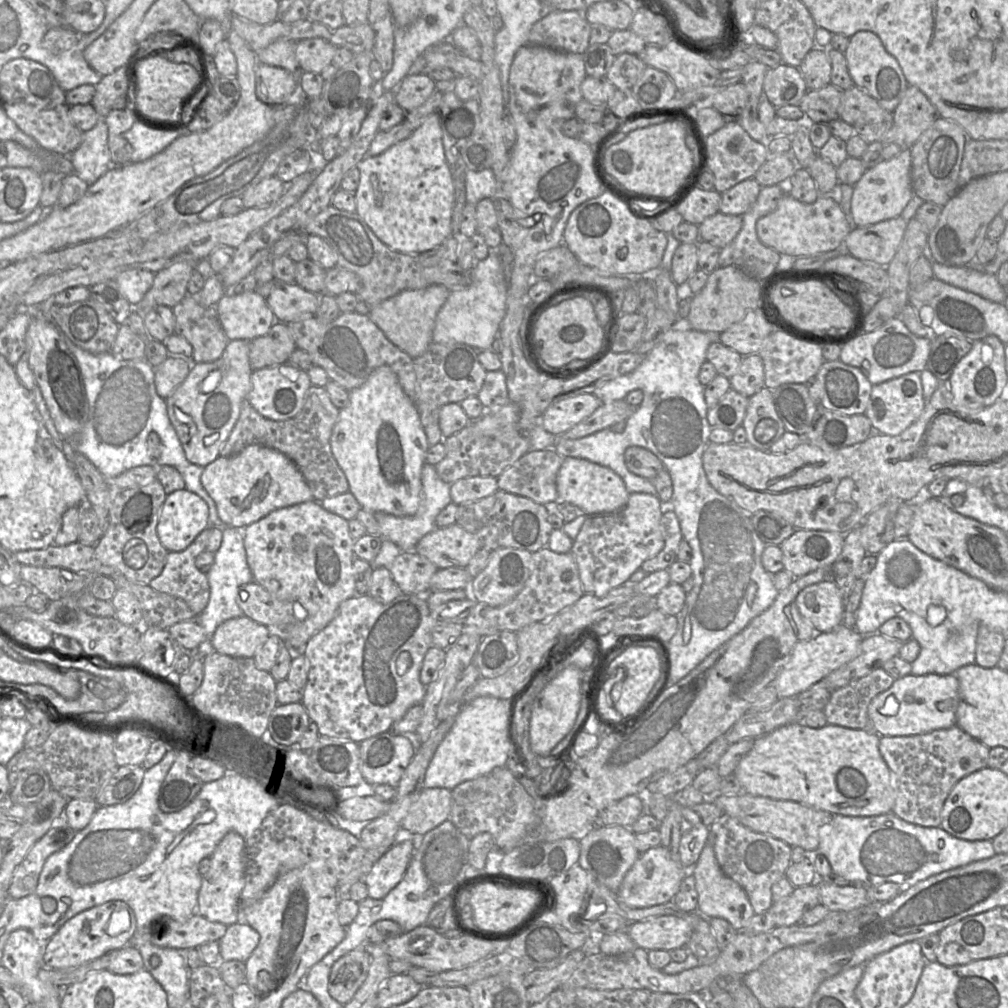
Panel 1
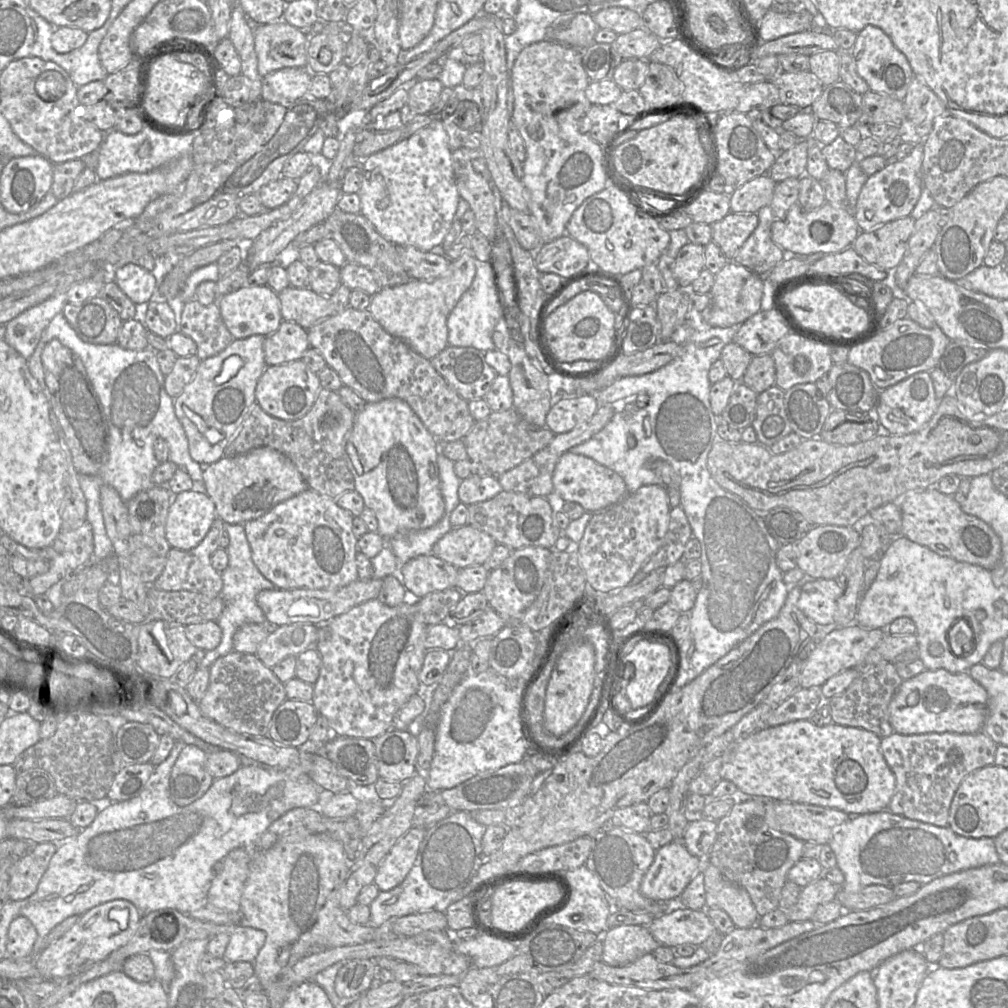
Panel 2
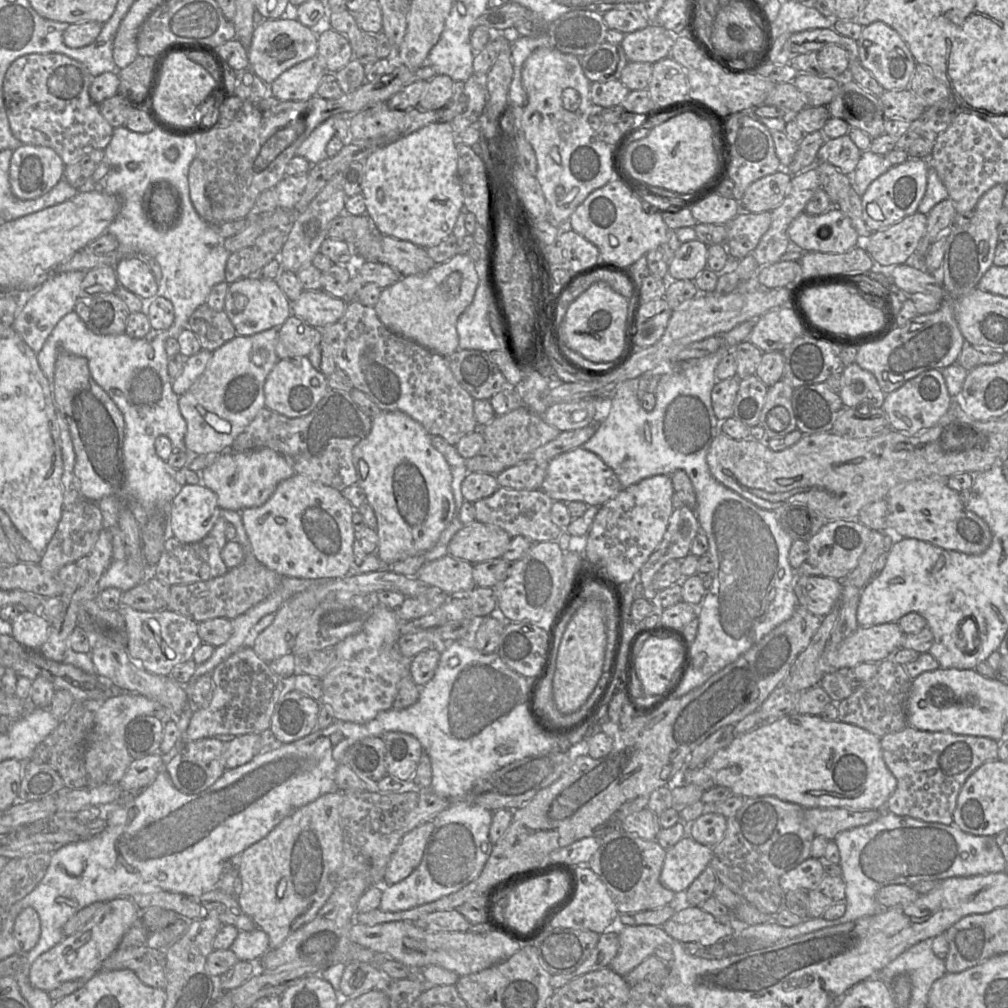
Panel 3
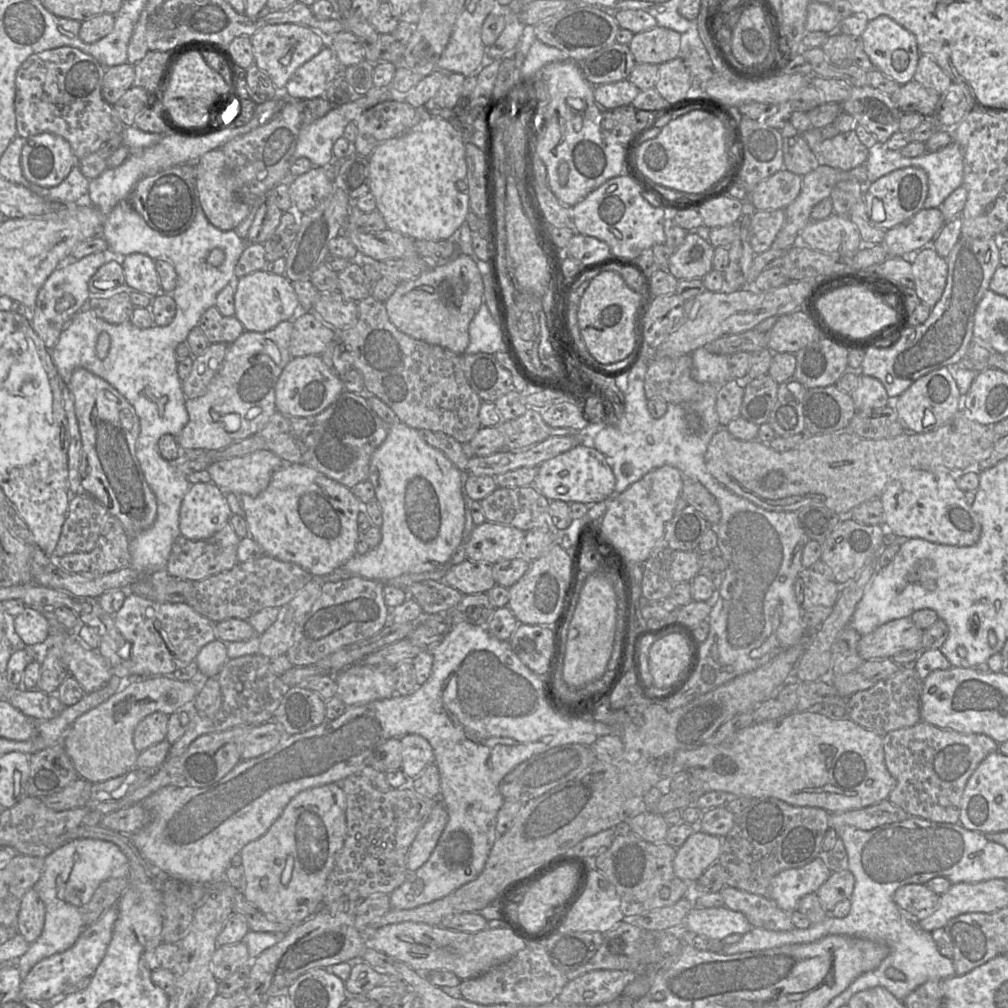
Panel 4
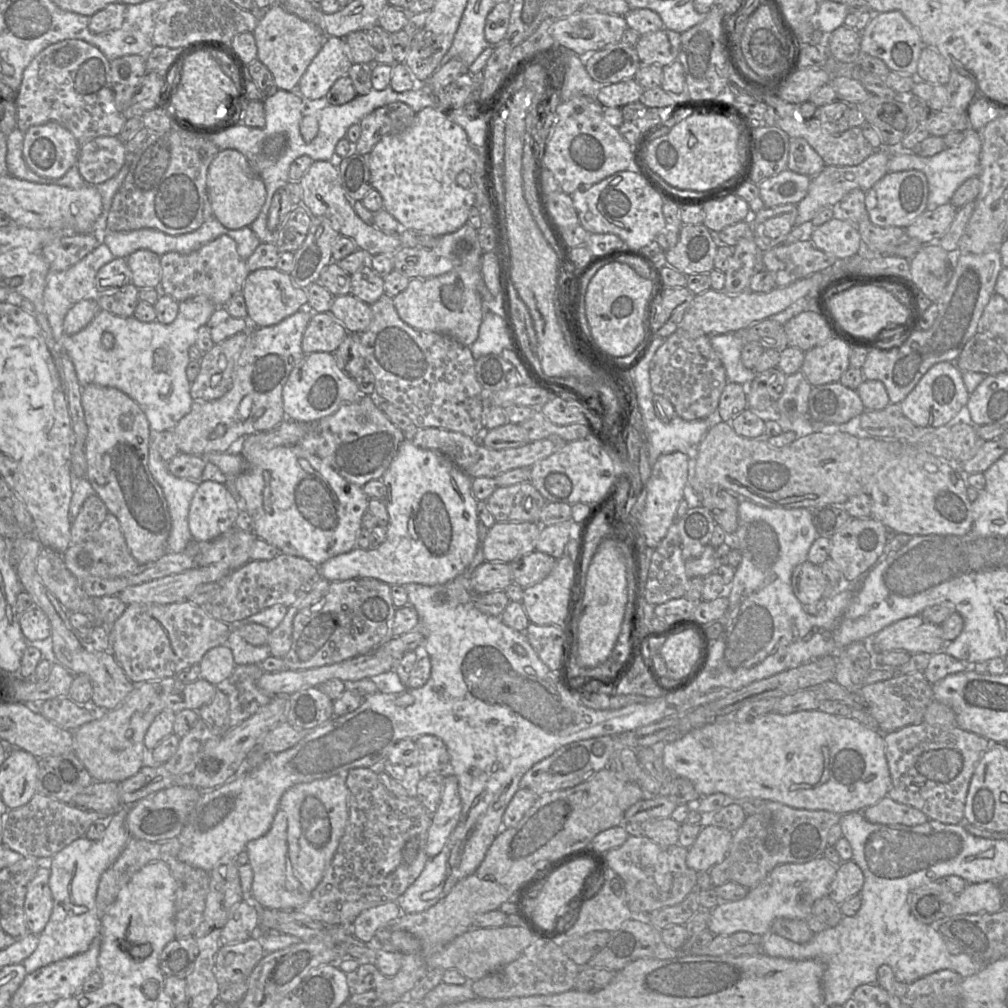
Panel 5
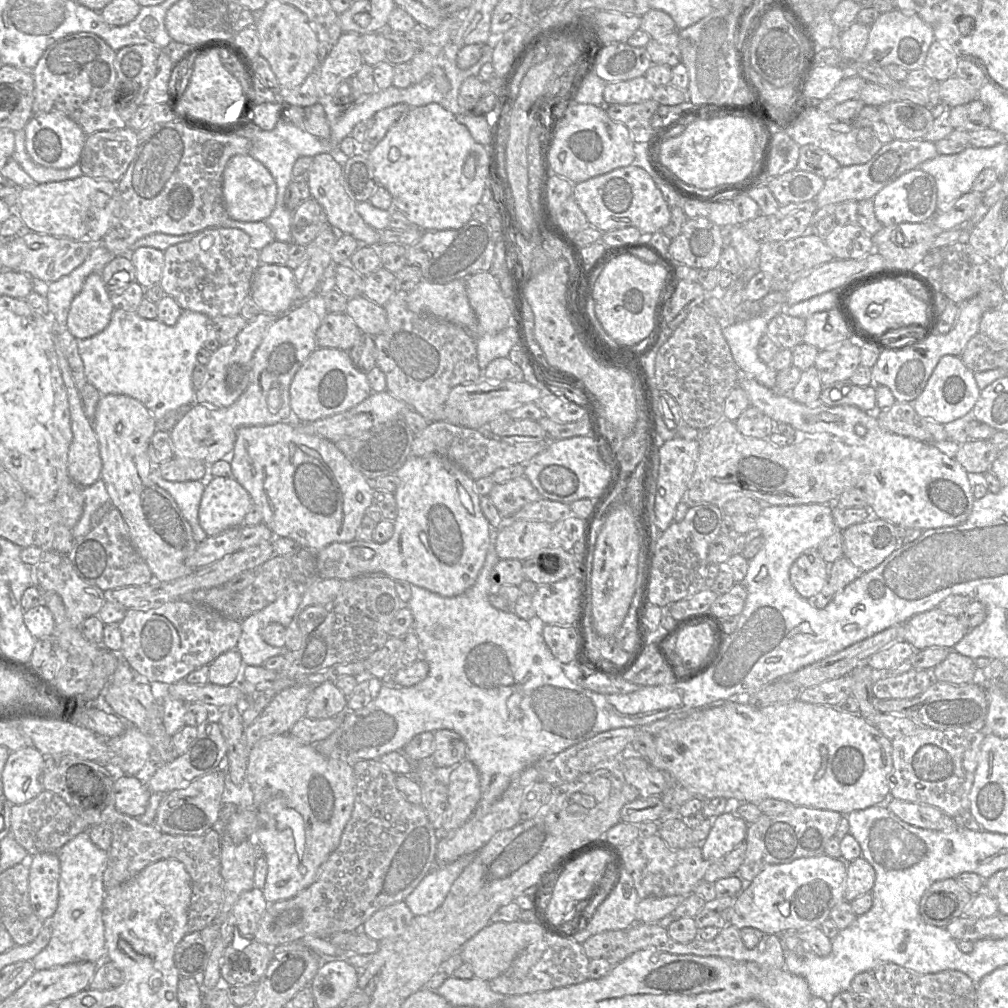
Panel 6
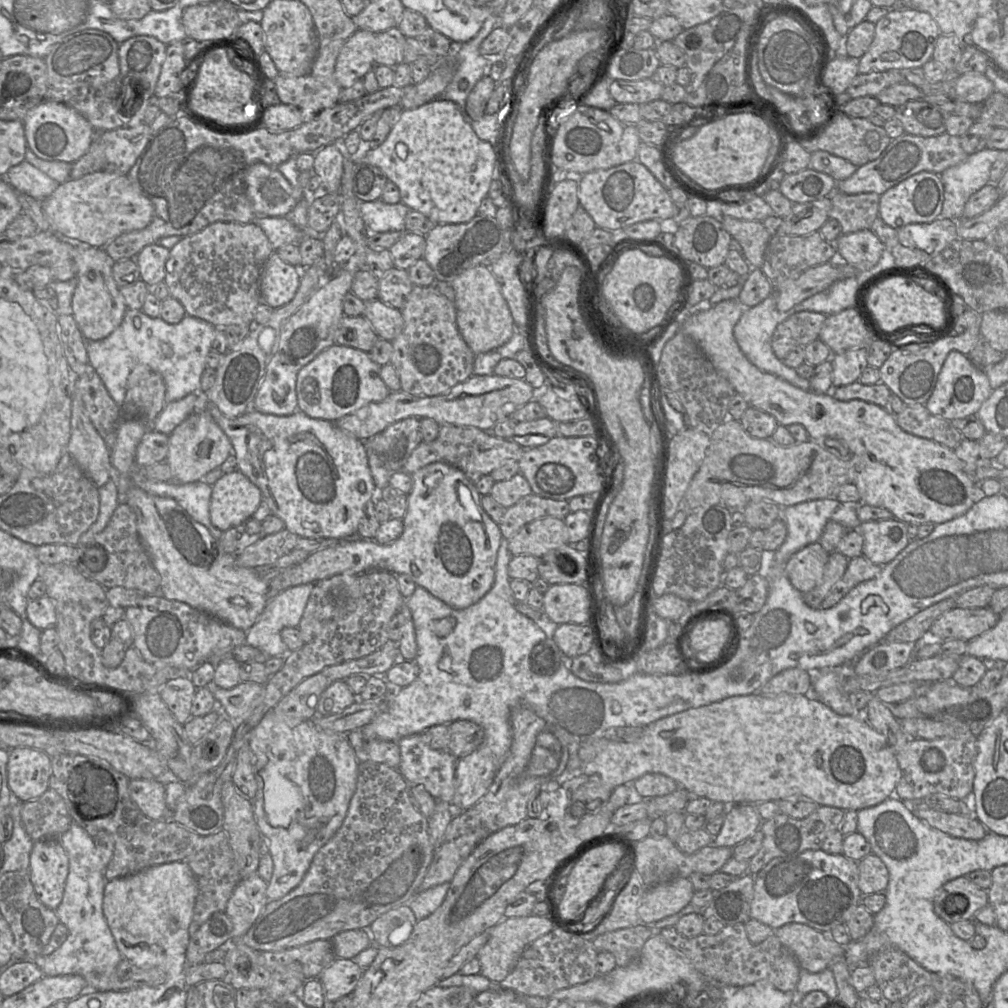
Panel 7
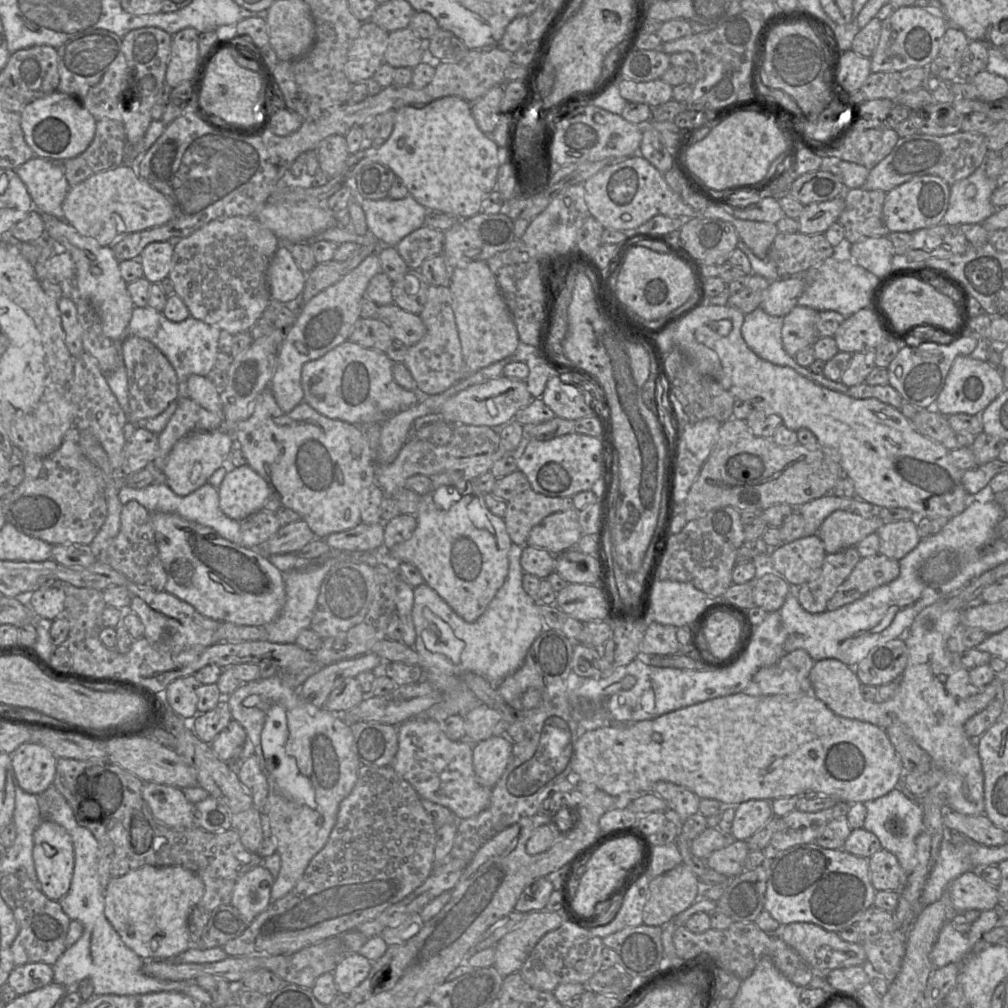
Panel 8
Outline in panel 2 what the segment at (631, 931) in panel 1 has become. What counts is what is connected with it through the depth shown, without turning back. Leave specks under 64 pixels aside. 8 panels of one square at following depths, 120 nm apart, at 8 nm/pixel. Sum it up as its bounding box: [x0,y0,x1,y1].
[648,907,718,948]

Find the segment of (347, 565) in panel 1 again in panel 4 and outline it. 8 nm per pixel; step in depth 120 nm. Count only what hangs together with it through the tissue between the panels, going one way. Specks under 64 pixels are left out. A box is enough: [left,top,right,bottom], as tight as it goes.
[239,463,363,577]

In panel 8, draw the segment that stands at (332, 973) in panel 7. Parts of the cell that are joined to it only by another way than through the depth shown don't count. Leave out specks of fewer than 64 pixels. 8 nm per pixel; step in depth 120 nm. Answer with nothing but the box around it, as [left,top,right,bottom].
[333,952,372,995]

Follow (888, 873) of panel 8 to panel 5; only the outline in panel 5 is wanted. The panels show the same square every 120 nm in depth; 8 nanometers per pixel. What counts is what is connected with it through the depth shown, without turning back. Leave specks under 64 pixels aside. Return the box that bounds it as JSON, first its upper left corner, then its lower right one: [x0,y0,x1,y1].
[828,859,864,905]

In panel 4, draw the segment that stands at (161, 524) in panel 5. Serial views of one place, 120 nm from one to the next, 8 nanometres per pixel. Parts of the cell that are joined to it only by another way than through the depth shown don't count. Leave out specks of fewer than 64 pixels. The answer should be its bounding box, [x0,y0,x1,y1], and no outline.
[67,368,157,537]

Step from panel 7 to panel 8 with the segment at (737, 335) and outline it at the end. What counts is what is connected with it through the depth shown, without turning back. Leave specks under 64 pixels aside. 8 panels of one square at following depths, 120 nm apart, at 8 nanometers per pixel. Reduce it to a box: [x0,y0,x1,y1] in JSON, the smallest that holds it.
[741,307,849,394]

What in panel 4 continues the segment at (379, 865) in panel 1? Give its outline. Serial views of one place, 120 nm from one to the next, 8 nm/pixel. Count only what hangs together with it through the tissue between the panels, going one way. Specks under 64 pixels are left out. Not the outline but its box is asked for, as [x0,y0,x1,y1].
[407,799,449,873]

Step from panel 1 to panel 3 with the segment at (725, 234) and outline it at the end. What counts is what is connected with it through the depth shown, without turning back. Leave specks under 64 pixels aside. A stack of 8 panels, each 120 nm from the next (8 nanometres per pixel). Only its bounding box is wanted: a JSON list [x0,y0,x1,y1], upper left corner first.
[719,211,770,261]

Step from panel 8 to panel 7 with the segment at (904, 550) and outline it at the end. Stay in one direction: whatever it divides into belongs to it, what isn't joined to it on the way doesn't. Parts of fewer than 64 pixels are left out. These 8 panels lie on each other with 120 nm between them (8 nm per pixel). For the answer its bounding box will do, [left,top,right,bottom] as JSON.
[853,519,911,566]

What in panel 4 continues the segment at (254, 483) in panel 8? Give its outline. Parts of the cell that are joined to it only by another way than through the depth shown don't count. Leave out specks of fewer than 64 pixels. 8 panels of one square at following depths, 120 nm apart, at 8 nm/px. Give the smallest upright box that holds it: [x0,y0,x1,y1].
[180,484,231,540]

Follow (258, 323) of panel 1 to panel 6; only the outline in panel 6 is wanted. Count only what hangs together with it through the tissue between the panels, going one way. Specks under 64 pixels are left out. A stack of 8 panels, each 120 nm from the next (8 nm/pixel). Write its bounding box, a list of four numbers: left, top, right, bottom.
[250,264,297,315]

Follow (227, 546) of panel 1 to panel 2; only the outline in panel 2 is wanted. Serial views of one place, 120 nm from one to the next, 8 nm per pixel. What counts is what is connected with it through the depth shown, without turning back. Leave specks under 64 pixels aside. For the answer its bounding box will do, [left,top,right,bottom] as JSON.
[199,524,275,669]

